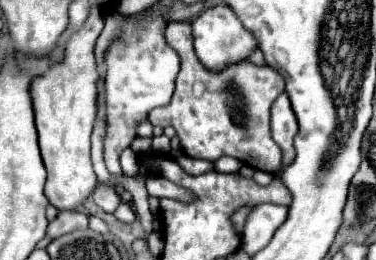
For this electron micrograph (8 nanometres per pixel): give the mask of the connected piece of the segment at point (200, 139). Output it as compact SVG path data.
M169 22L165 40L179 54L181 72L171 102L151 110L149 122L161 128L173 126L181 138L183 152L191 158L217 160L221 156L233 156L251 168L277 174L283 166L283 152L269 132L269 108L285 90L281 74L247 60L219 72L205 68L193 50L191 22Z

